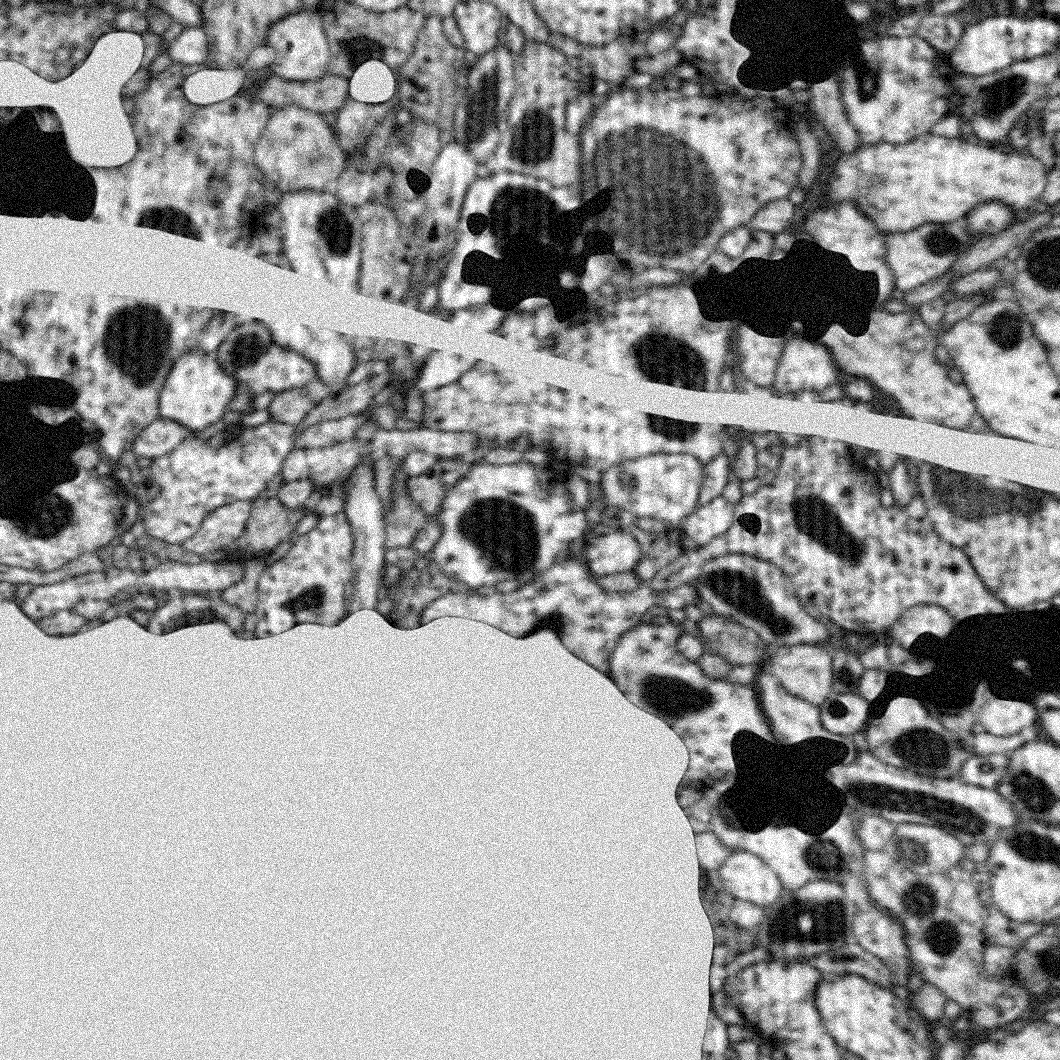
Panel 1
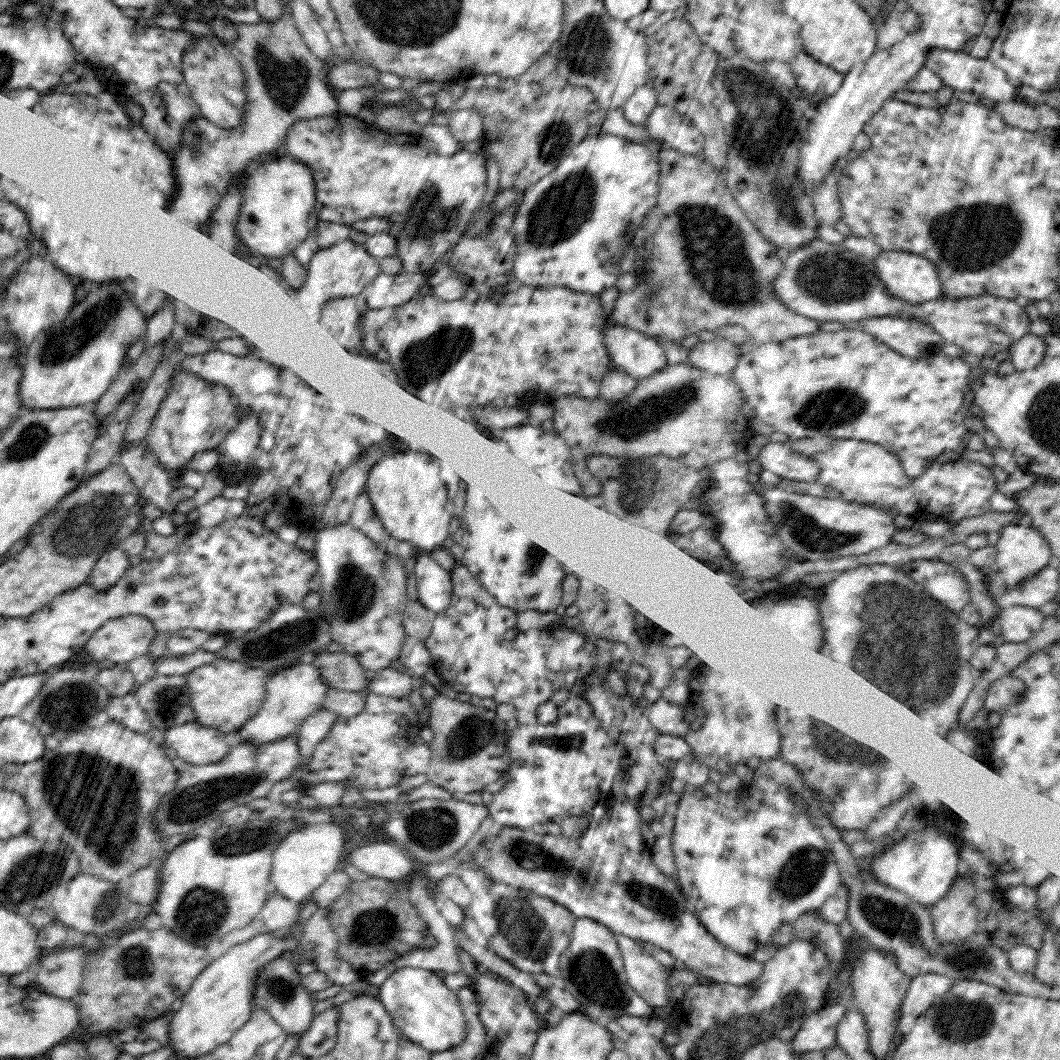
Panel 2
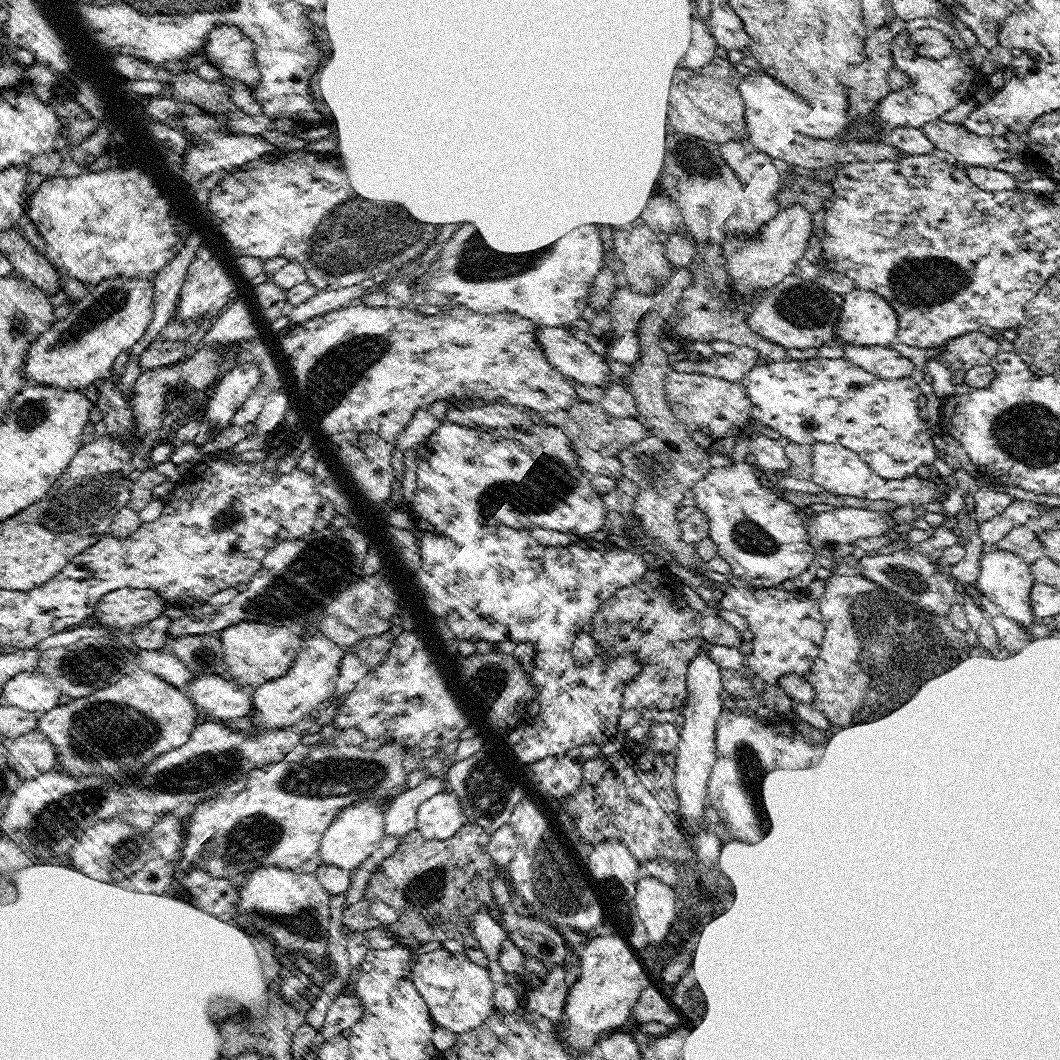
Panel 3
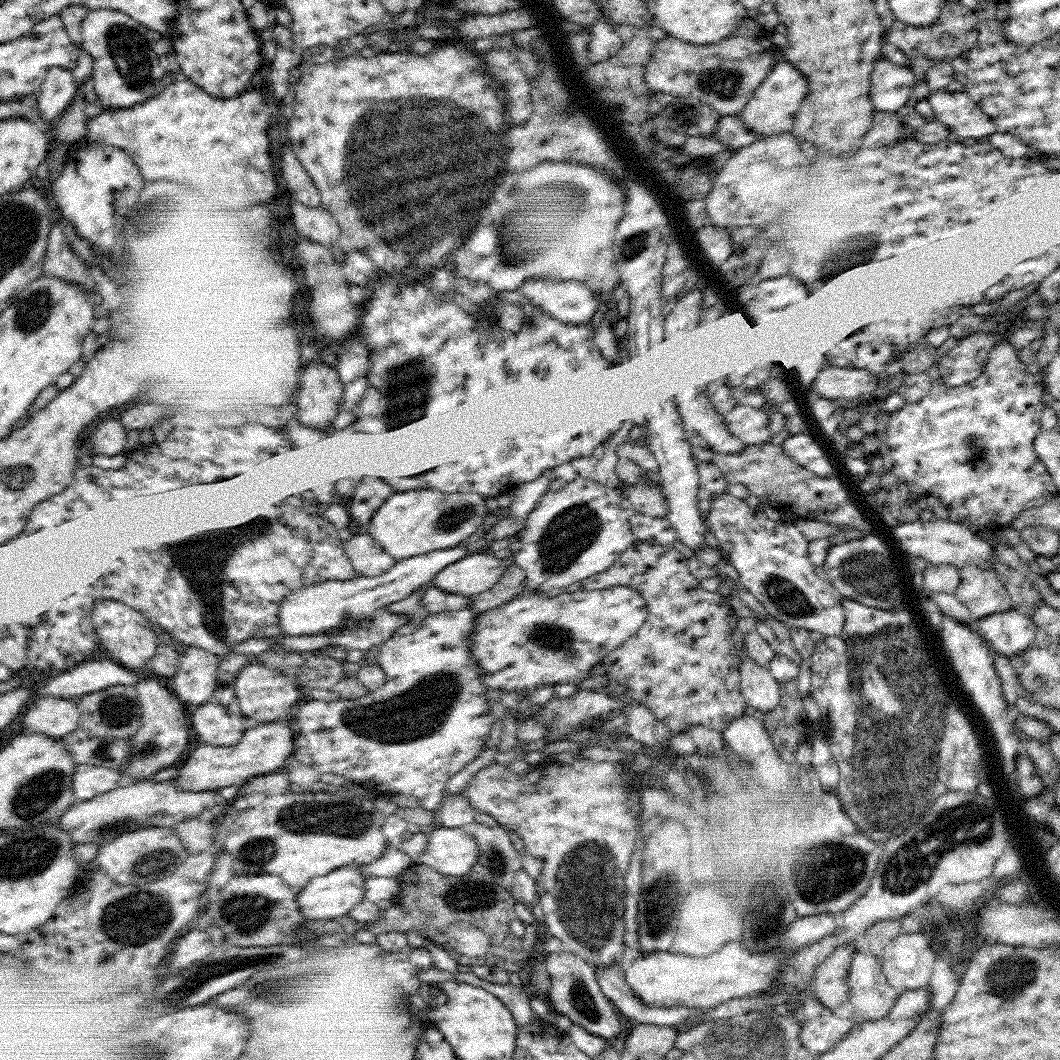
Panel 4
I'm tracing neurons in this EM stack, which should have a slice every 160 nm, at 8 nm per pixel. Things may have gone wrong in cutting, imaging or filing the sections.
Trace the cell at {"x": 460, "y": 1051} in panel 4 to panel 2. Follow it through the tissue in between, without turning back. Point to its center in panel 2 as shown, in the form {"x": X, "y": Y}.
{"x": 429, "y": 1013}

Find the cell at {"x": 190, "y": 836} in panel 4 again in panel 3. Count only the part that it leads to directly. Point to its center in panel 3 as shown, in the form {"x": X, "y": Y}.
{"x": 168, "y": 836}

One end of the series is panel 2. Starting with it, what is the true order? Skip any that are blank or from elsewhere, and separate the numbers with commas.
2, 3, 1, 4

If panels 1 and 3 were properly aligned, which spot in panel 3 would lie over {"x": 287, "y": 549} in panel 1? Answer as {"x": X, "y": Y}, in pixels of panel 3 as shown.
{"x": 772, "y": 493}

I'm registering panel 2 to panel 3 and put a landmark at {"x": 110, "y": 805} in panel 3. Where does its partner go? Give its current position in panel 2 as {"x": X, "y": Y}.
{"x": 93, "y": 849}

